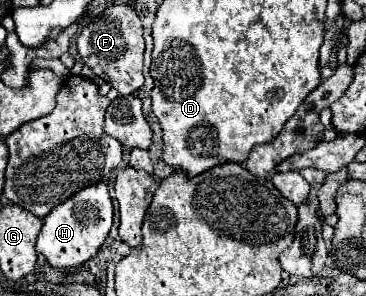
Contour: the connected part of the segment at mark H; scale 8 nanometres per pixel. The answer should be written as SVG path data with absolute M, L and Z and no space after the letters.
M95 183L79 191L59 207L55 207L55 211L51 211L43 219L43 227L37 237L37 253L43 255L47 263L55 269L77 269L99 253L101 245L109 235L111 225L113 225L113 203L109 189L105 183Z

